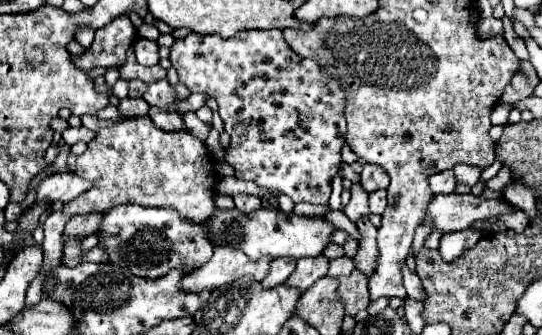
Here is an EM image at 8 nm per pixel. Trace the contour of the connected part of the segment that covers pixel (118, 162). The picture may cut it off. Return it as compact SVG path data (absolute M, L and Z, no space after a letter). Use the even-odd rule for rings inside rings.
M131 117L111 127L99 129L87 143L87 151L77 157L75 173L93 181L93 187L91 191L85 191L77 199L65 203L61 211L49 213L43 223L43 289L49 289L49 273L61 265L65 223L77 213L109 211L115 205L137 203L143 207L173 207L189 221L205 223L205 219L215 211L213 199L217 171L209 159L205 143L187 131L161 131L149 117Z

